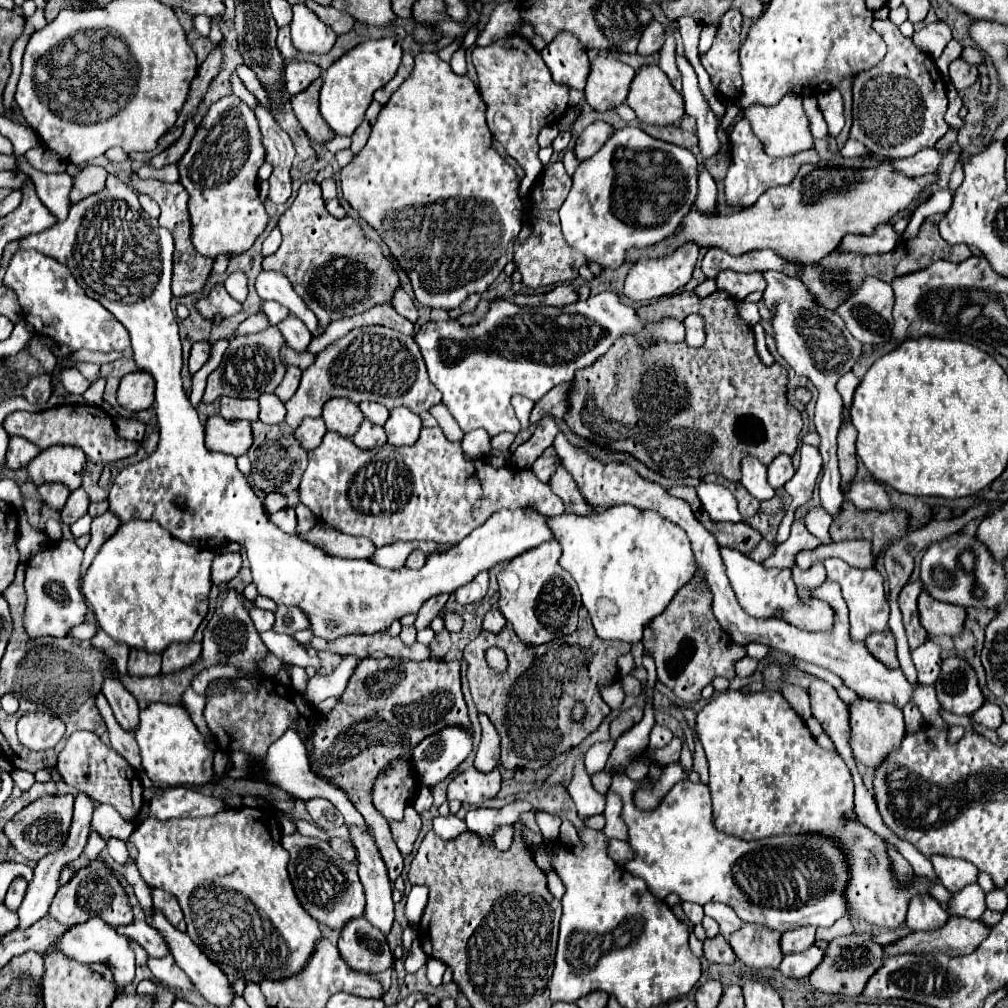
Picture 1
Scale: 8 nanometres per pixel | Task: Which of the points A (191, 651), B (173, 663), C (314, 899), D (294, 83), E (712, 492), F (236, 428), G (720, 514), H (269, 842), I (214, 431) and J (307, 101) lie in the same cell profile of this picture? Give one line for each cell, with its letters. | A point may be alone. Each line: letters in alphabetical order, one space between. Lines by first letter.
A B
C
D
E G
F I
H
J

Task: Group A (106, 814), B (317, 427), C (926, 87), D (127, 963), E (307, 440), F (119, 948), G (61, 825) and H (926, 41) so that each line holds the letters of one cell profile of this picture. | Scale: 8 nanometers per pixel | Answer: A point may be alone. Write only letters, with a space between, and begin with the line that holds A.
A
B E
C
D F
G
H

